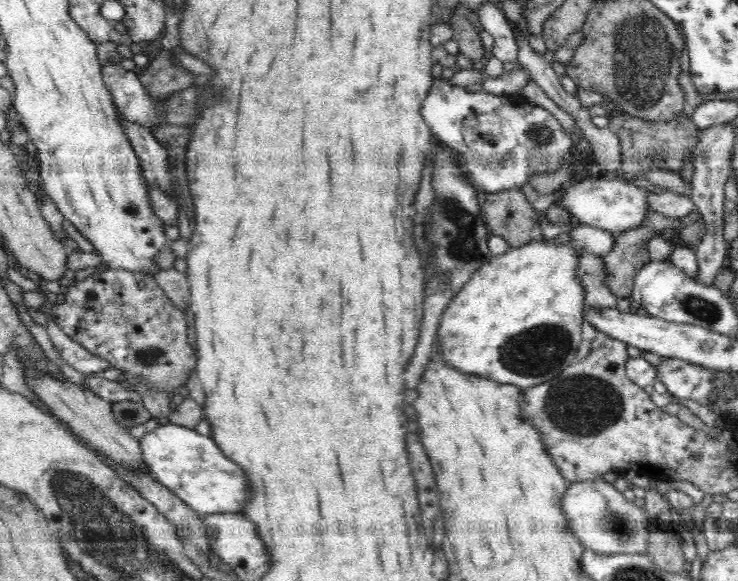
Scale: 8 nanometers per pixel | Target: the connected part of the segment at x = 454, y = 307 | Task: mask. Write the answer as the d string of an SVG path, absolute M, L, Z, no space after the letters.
M534 240L529 241L528 244L511 247L504 254L493 256L490 262L483 264L480 270L472 274L468 282L465 282L460 289L460 296L455 296L446 310L444 310L444 314L440 318L440 326L438 326L438 340L435 340L435 344L444 344L444 352L448 352L448 360L452 360L452 366L456 366L458 370L463 370L464 373L476 372L478 376L490 376L492 380L500 381L504 384L516 384L520 388L532 388L537 384L544 384L544 381L557 378L569 365L573 364L582 338L588 334L586 319L584 319L587 290L582 281L580 281L580 275L578 275L582 252L584 252L584 249L574 248L572 244L552 246L550 242Z

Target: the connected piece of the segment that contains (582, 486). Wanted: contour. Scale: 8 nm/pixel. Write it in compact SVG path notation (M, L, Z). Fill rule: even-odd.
M604 479L572 483L563 494L561 504L568 517L571 531L581 540L586 549L600 554L640 553L648 548L648 536L654 526L646 511L628 501L622 492Z

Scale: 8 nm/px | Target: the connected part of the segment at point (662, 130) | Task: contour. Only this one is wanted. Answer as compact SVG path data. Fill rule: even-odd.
M685 113L680 114L674 122L660 122L651 124L638 118L622 116L624 120L616 120L614 132L618 135L621 144L622 162L630 160L630 166L622 168L620 173L624 179L641 175L646 178L648 168L666 171L679 171L686 163L694 163L694 148L700 143L701 130L694 126L692 119Z

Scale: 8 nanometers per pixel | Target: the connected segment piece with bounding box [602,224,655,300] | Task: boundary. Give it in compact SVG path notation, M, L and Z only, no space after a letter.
M650 224L640 230L614 233L615 243L610 252L603 254L605 280L604 286L614 296L631 300L635 276L650 262L648 242L655 236Z

